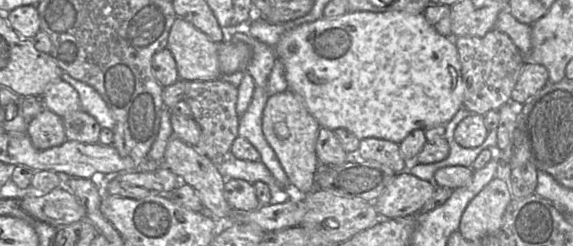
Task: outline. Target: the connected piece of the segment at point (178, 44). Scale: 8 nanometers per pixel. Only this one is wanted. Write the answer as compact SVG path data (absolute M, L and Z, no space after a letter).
M177 17L167 49L176 60L178 75L186 81L213 81L221 77L219 44L186 20Z

